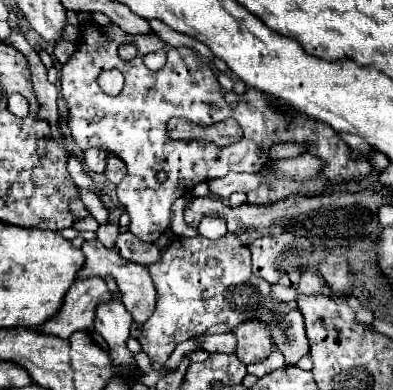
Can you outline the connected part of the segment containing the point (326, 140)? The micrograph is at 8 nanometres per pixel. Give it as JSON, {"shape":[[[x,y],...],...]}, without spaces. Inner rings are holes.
{"shape":[[[86,20],[80,24],[80,42],[74,50],[74,54],[70,56],[70,60],[62,66],[60,70],[60,88],[62,88],[62,98],[66,102],[68,108],[68,128],[70,128],[70,136],[78,142],[78,146],[82,150],[88,150],[90,146],[98,146],[102,150],[106,150],[108,154],[118,156],[120,160],[124,160],[128,174],[124,178],[124,182],[118,184],[118,200],[124,206],[124,210],[130,216],[130,226],[128,230],[138,236],[144,242],[154,242],[160,238],[160,234],[170,228],[170,206],[174,204],[176,198],[180,198],[184,192],[192,190],[194,184],[198,182],[206,182],[212,180],[216,176],[226,176],[228,172],[262,172],[264,168],[270,166],[270,148],[274,144],[304,144],[306,152],[312,152],[312,156],[320,158],[322,162],[326,162],[318,174],[318,178],[306,180],[306,182],[296,182],[296,180],[278,180],[278,178],[264,178],[262,184],[256,190],[248,192],[248,202],[250,204],[272,204],[280,198],[286,198],[290,194],[324,194],[330,186],[340,186],[340,184],[350,184],[350,182],[362,182],[372,174],[372,166],[366,158],[362,156],[352,156],[350,146],[328,126],[322,122],[316,122],[304,114],[286,114],[280,106],[278,106],[278,98],[268,96],[256,88],[248,88],[242,96],[234,94],[234,92],[224,92],[220,82],[216,80],[216,74],[212,72],[212,68],[192,50],[192,48],[184,48],[184,46],[168,46],[162,38],[158,38],[154,32],[150,34],[140,34],[140,36],[132,36],[128,32],[122,32],[120,26],[110,24],[110,26],[100,26],[94,20]],[[132,42],[138,46],[138,56],[132,60],[122,60],[118,56],[118,46]],[[166,48],[166,56],[168,62],[162,70],[152,72],[144,66],[142,56],[152,52],[152,50],[160,50]],[[104,70],[120,70],[124,74],[124,88],[118,96],[108,96],[100,90],[98,86],[98,74]],[[174,116],[186,118],[190,122],[198,122],[200,126],[212,126],[212,122],[222,122],[226,118],[234,118],[242,130],[244,130],[244,138],[236,144],[230,146],[216,146],[214,142],[208,140],[170,140],[166,134],[166,122]],[[158,170],[166,172],[166,182],[158,182],[156,174]]]}

